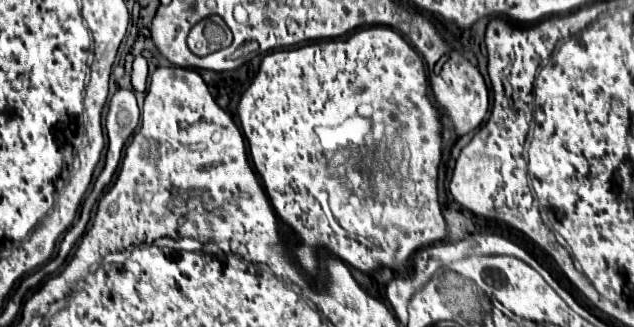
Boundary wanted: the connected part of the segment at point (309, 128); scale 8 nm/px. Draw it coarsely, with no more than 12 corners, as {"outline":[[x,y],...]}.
{"outline":[[399,32],[271,52],[237,112],[299,266],[447,234]]}

